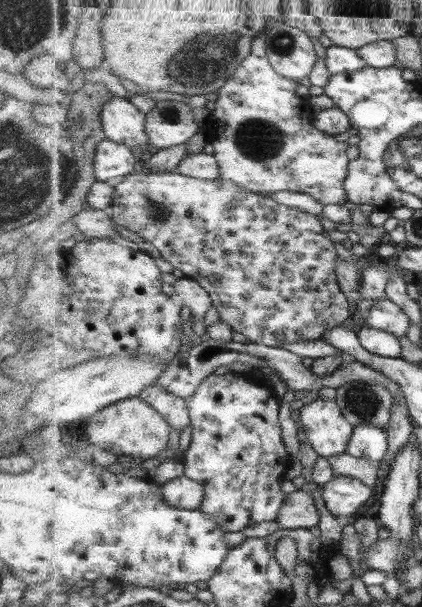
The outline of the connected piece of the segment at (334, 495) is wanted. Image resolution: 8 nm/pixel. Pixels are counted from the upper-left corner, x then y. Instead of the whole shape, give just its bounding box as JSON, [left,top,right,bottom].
[322,475,373,520]

